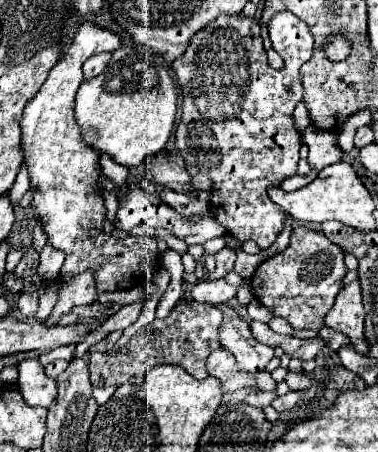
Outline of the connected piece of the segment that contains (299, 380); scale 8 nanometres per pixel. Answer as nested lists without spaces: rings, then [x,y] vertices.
[[[288,371],[286,373],[286,379],[288,387],[292,391],[302,391],[302,389],[308,389],[310,387],[310,377],[306,373],[294,373],[294,371]]]

